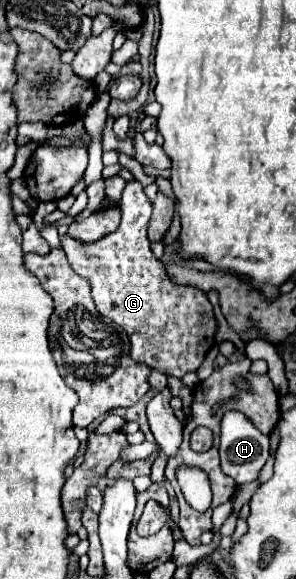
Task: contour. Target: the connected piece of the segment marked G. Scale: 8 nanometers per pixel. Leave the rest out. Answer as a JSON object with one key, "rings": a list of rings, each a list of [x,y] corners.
{"rings":[[[137,180],[127,182],[119,208],[121,224],[113,234],[89,244],[65,234],[61,236],[63,252],[73,272],[91,284],[91,296],[99,314],[127,332],[131,358],[165,376],[183,378],[201,366],[207,350],[215,342],[217,324],[213,306],[201,290],[173,284],[163,270],[163,262],[153,256],[147,240],[151,202]]]}

